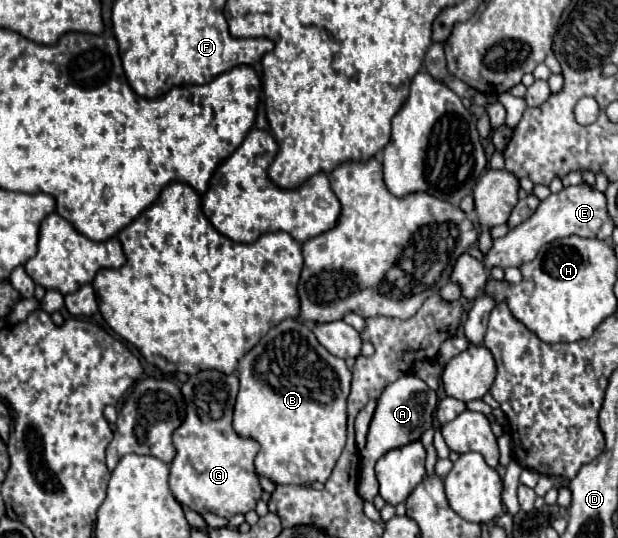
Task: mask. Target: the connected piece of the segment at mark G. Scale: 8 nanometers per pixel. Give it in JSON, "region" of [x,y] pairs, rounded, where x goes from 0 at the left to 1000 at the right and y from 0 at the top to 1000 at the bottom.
{"region":[[[338,688],[306,699],[306,706],[293,717],[303,751],[303,773],[296,788],[280,803],[280,829],[286,848],[277,859],[273,907],[290,937],[319,955],[341,952],[361,963],[400,955],[413,948],[416,929],[426,918],[409,870],[419,825],[413,818],[383,810],[374,792],[383,725],[387,706],[380,695]]]}

